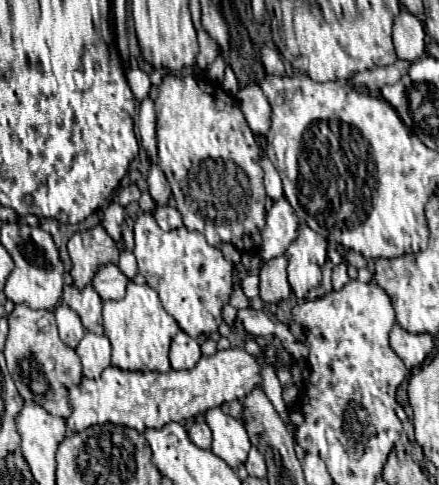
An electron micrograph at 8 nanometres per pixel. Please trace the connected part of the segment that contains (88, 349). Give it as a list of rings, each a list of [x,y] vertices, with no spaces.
[[[86,333],[76,347],[76,353],[84,367],[84,377],[96,379],[100,373],[110,367],[110,341],[106,335]]]

